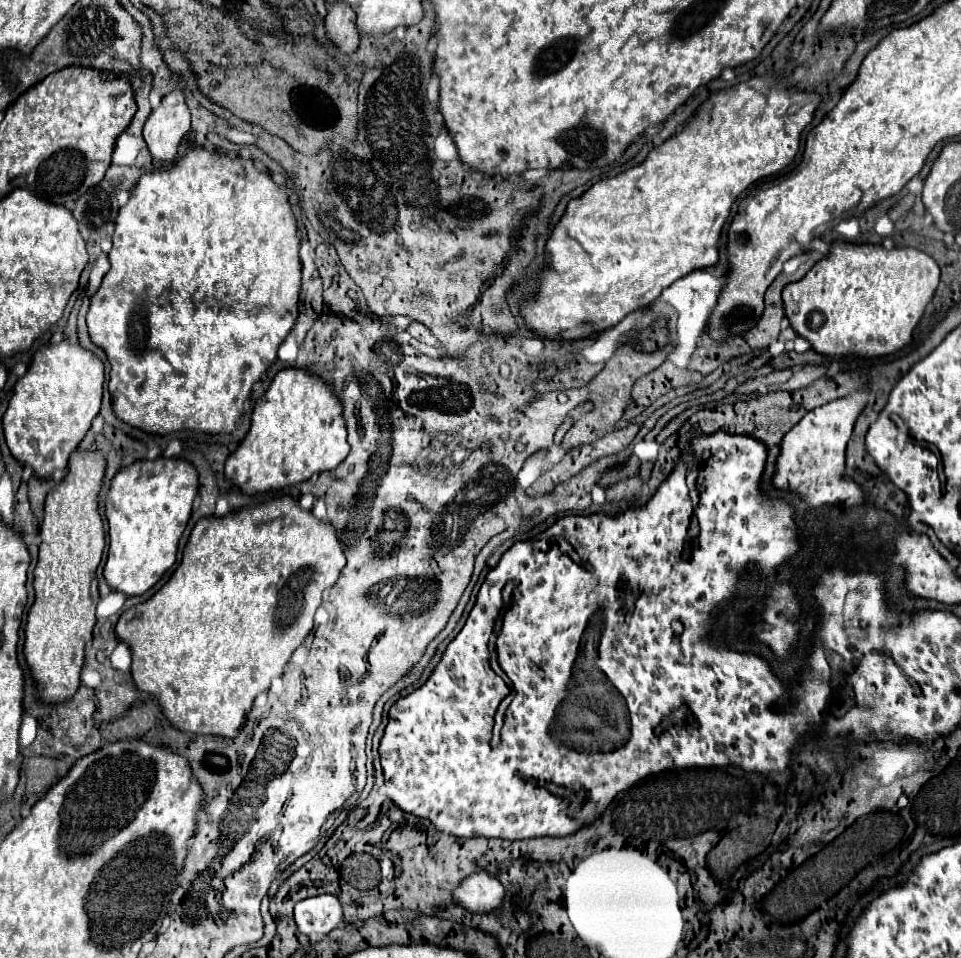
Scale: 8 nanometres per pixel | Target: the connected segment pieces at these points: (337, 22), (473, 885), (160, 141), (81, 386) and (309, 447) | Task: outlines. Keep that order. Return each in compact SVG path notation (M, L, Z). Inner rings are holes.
M348 2L330 4L328 16L326 16L326 32L342 52L346 54L356 52L360 36L356 28L356 14L348 6Z
M480 872L466 878L456 888L454 898L470 912L492 912L502 904L504 886L498 882L498 878L490 878L486 872Z
M176 88L166 94L144 124L144 142L154 158L174 160L182 136L190 130L190 110L184 90Z
M62 340L60 344L44 344L32 358L28 372L16 382L14 396L10 398L8 410L4 414L4 436L6 444L14 458L22 464L32 466L34 474L40 478L48 478L56 468L64 470L70 458L70 452L78 448L82 438L92 426L94 416L98 416L102 406L104 392L104 362L78 342L72 344Z
M284 368L280 370L262 398L258 398L252 422L246 438L226 460L226 476L244 492L258 494L268 490L280 490L288 484L298 484L308 480L312 474L320 474L324 470L336 468L350 452L350 444L346 442L346 422L342 414L340 396L334 392L332 382L324 382L318 374L312 374L304 368Z

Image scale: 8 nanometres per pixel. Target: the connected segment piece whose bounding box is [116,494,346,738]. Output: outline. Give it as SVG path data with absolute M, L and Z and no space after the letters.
M284 494L284 496L276 496L262 504L254 504L254 506L246 506L246 508L228 512L226 516L200 518L182 552L182 562L176 568L176 572L170 576L170 580L150 600L138 604L138 608L136 606L128 608L116 624L118 638L122 642L130 644L130 650L132 650L130 672L132 672L134 684L138 686L138 690L152 694L160 702L164 714L178 730L186 730L186 732L194 732L194 734L214 734L214 736L224 736L224 738L236 736L240 732L242 724L246 722L246 716L250 714L254 698L260 692L270 688L272 678L276 678L284 672L284 666L290 660L290 656L294 654L294 650L304 642L304 638L314 628L314 612L322 604L322 592L334 586L334 582L338 580L344 566L346 566L346 556L340 546L336 528L328 522L318 520L312 512L304 510L294 496Z

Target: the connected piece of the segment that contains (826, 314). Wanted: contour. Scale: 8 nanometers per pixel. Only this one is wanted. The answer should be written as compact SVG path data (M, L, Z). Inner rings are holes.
M836 240L826 258L816 262L812 270L798 282L782 290L786 318L792 328L806 338L812 348L826 356L886 356L912 340L912 332L924 314L926 304L932 300L940 282L940 268L928 254L914 248L886 250L878 244L852 244Z

